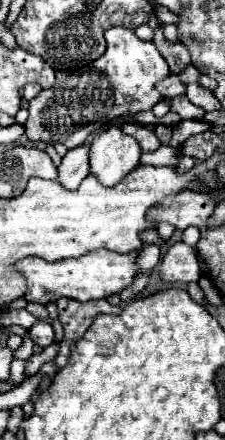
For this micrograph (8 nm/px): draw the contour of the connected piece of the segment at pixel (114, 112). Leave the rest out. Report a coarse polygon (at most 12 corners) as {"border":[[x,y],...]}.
{"border":[[106,30],[106,52],[28,106],[32,142],[150,110],[170,74],[152,40]]}

